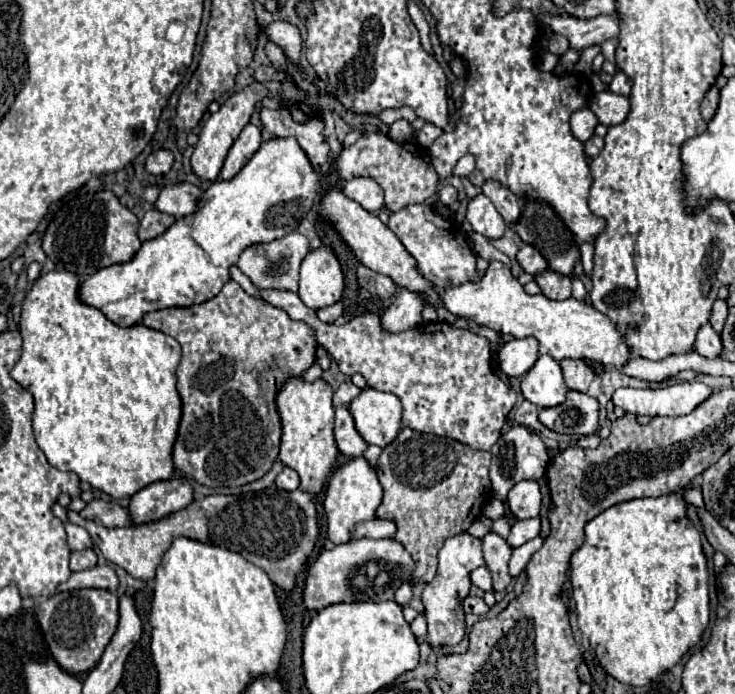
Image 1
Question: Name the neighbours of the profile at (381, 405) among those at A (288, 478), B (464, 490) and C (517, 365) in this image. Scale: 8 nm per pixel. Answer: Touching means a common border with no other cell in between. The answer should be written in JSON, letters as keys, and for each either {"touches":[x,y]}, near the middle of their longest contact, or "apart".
{"A":"apart","B":{"touches":[393,439]},"C":"apart"}

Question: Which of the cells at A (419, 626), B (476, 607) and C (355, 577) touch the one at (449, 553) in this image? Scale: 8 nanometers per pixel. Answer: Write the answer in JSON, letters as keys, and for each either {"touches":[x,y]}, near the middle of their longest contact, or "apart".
{"A":{"touches":[426,626]},"B":{"touches":[462,605]},"C":"apart"}

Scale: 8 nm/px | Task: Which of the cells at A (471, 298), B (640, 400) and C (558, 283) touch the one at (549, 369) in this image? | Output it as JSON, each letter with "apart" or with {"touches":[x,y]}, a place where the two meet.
{"A":{"touches":[551,356]},"B":"apart","C":"apart"}

